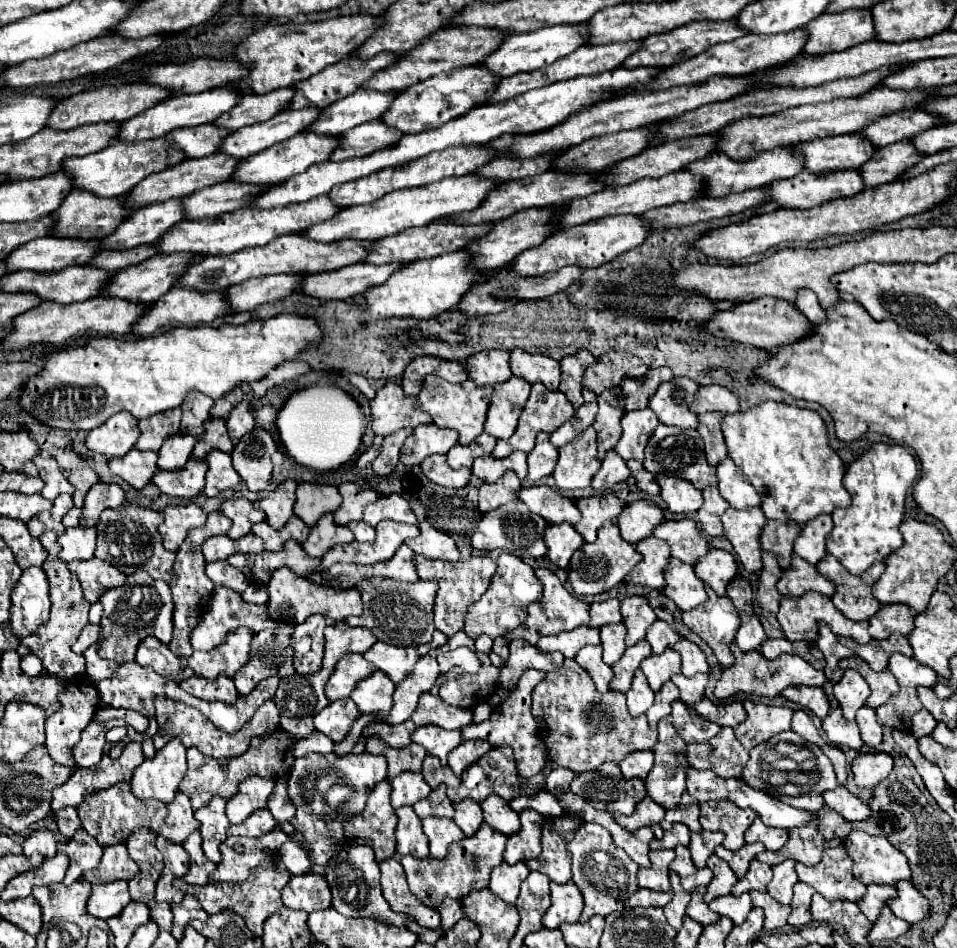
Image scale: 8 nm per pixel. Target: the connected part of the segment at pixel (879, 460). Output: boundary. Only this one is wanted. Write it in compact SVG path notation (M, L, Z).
M874 443L862 457L850 463L844 487L852 495L852 505L832 513L834 529L826 537L826 551L834 555L852 575L864 573L874 561L884 561L902 545L898 525L904 519L906 491L918 473L916 461L906 447Z

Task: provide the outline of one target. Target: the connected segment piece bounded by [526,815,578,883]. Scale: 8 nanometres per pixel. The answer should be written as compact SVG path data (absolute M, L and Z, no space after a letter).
M568 815L546 819L542 827L542 853L540 857L526 861L530 871L540 871L548 875L556 883L564 883L572 879L570 867L570 853L566 849L566 843L572 841L574 833L578 831L576 821Z

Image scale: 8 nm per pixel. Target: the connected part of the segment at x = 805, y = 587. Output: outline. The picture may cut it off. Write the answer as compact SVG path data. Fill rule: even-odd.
M792 553L792 563L788 569L782 571L782 577L776 587L782 595L800 595L806 591L820 591L822 595L832 597L832 593L836 591L832 581L822 577L816 571L816 567L800 559L796 553Z

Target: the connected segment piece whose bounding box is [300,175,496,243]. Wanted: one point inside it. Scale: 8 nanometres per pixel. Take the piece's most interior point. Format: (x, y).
(406, 208)

